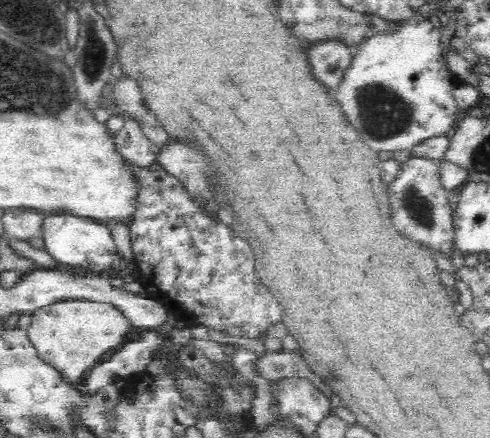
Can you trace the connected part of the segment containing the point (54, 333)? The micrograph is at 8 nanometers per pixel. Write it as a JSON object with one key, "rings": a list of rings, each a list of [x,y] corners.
{"rings":[[[78,297],[56,300],[35,309],[27,332],[38,350],[37,355],[50,363],[69,384],[79,386],[82,375],[99,365],[102,355],[129,340],[130,329],[130,322],[114,304]]]}

